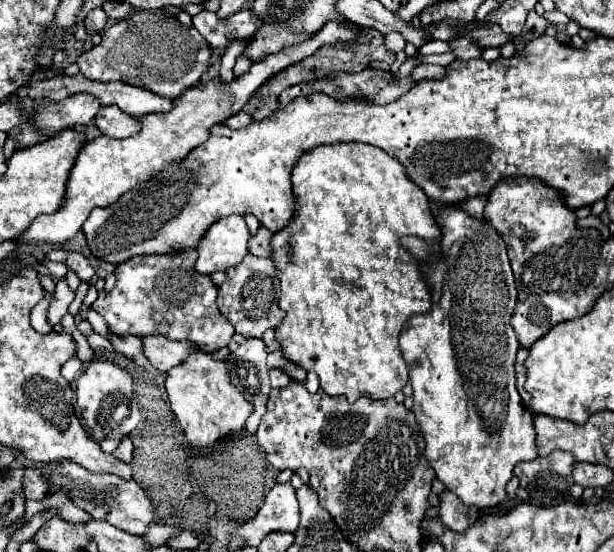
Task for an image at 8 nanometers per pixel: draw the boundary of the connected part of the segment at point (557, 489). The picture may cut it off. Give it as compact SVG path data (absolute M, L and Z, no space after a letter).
M552 452L548 456L520 462L514 466L514 474L520 486L528 492L530 502L536 506L558 506L570 502L570 488L574 456L570 452Z

